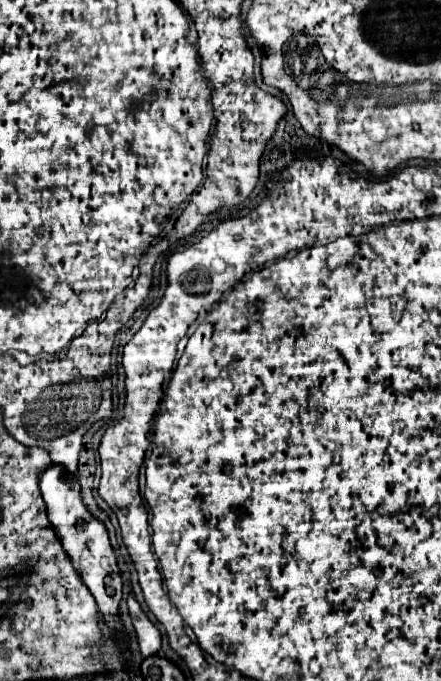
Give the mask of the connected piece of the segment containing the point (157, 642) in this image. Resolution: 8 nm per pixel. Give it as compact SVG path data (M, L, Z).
M132 595L128 597L128 609L130 609L130 617L132 617L132 623L134 623L134 629L138 635L138 645L140 645L142 655L144 657L156 655L162 645L160 631L152 625L152 621L146 617L146 613L140 609L138 601Z

